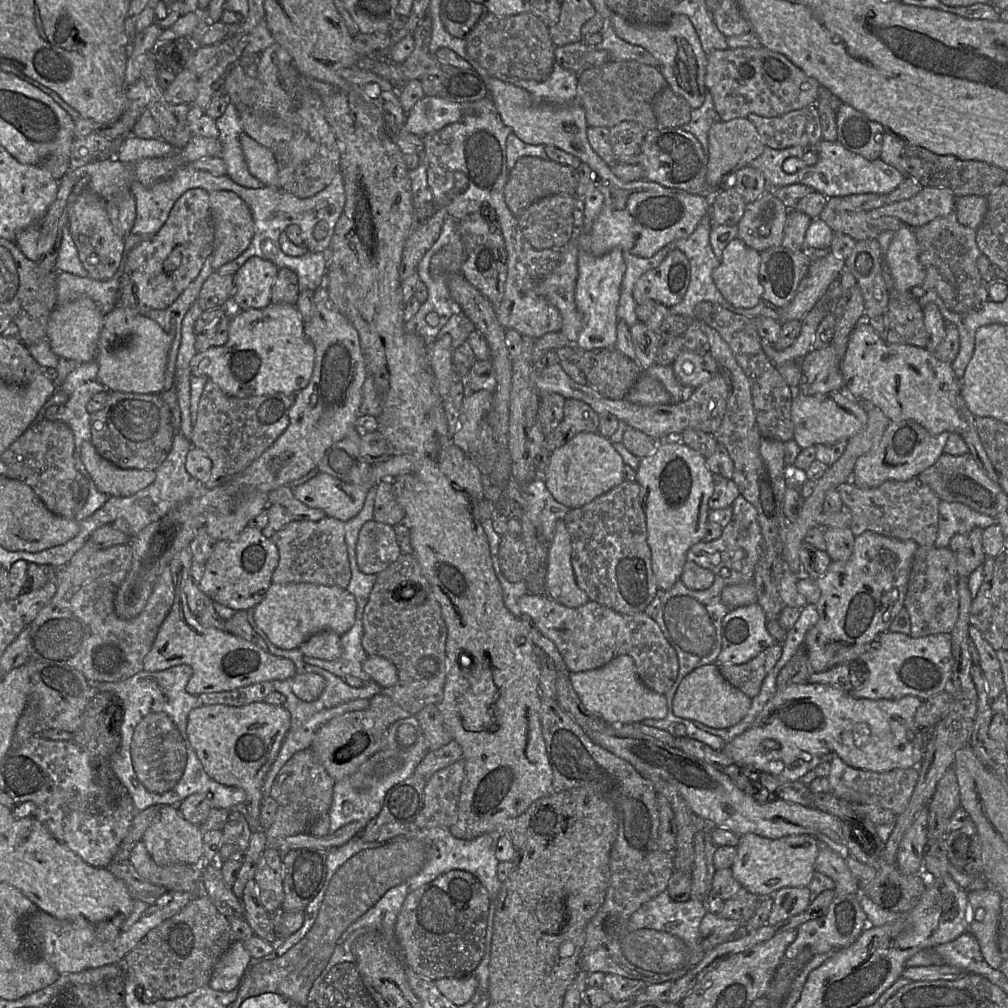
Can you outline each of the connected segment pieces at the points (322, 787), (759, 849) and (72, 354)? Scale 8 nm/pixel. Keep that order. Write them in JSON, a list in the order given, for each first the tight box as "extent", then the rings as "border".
[{"extent":[265,748,334,853],"border":[[[311,748],[295,753],[281,768],[271,786],[270,796],[277,802],[277,811],[272,824],[265,830],[266,847],[276,848],[281,853],[285,838],[309,833],[316,820],[329,813],[334,783]]]},{"extent":[731,833,821,898],"border":[[[753,833],[740,838],[737,856],[731,867],[733,877],[747,891],[760,898],[771,897],[785,887],[807,887],[815,873],[821,843],[813,836],[790,835],[769,839]]]},{"extent":[46,296,104,363],"border":[[[87,296],[79,297],[66,304],[56,305],[49,316],[46,331],[52,351],[58,357],[79,363],[87,363],[96,359],[104,316],[95,302]]]}]

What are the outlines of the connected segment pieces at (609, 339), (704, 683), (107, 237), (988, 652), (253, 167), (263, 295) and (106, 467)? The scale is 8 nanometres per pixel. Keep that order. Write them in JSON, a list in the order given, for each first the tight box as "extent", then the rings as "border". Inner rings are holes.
[{"extent":[575,248,626,350],"border":[[[614,248],[602,256],[594,256],[585,249],[578,252],[578,278],[575,303],[583,316],[584,326],[575,345],[583,350],[613,348],[618,322],[617,307],[620,299],[622,279],[626,270],[623,251]]]},{"extent":[672,663,751,728],"border":[[[715,663],[698,667],[682,679],[673,698],[672,708],[677,717],[712,728],[729,728],[744,718],[751,703],[751,698],[723,678]]]},{"extent":[67,189,124,281],"border":[[[88,189],[83,190],[69,208],[67,226],[87,276],[99,281],[110,279],[121,263],[124,239],[110,223],[106,201]]]},{"extent":[969,625,1004,701],"border":[[[970,625],[969,634],[974,642],[980,657],[980,666],[983,671],[990,701],[996,699],[1004,691],[1003,674],[996,651],[991,644],[984,639],[980,630]]]},{"extent":[239,133,278,188],"border":[[[245,133],[239,137],[248,170],[265,187],[278,188],[278,168],[273,153]]]},{"extent":[225,258,279,316],"border":[[[249,258],[233,275],[234,292],[230,306],[225,306],[228,316],[239,311],[264,308],[271,303],[271,292],[279,269],[271,261]]]},{"extent":[80,441,156,496],"border":[[[91,441],[83,442],[80,458],[98,490],[108,496],[131,496],[156,478],[156,470],[123,469],[114,465],[97,452]]]}]

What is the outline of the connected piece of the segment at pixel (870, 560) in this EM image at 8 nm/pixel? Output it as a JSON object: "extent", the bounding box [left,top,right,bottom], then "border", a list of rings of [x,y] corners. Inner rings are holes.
{"extent":[804,531,918,672],"border":[[[865,531],[855,537],[852,554],[846,561],[832,561],[827,571],[816,580],[820,598],[815,604],[819,620],[808,631],[804,645],[809,655],[812,672],[822,672],[836,665],[837,654],[846,648],[872,645],[889,627],[897,614],[904,608],[908,581],[918,544],[913,540],[886,537]]]}

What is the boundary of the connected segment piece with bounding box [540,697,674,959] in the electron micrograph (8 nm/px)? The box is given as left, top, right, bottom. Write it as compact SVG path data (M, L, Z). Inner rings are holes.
M541 697L540 721L548 760L553 771L552 793L577 787L590 788L607 800L615 812L618 823L617 836L610 852L608 888L603 904L586 926L582 959L599 947L619 938L624 933L632 914L643 904L667 890L674 871L674 853L663 851L658 845L660 824L656 800L658 793L651 781L637 772L626 760L595 744L581 726L559 706L556 699Z

